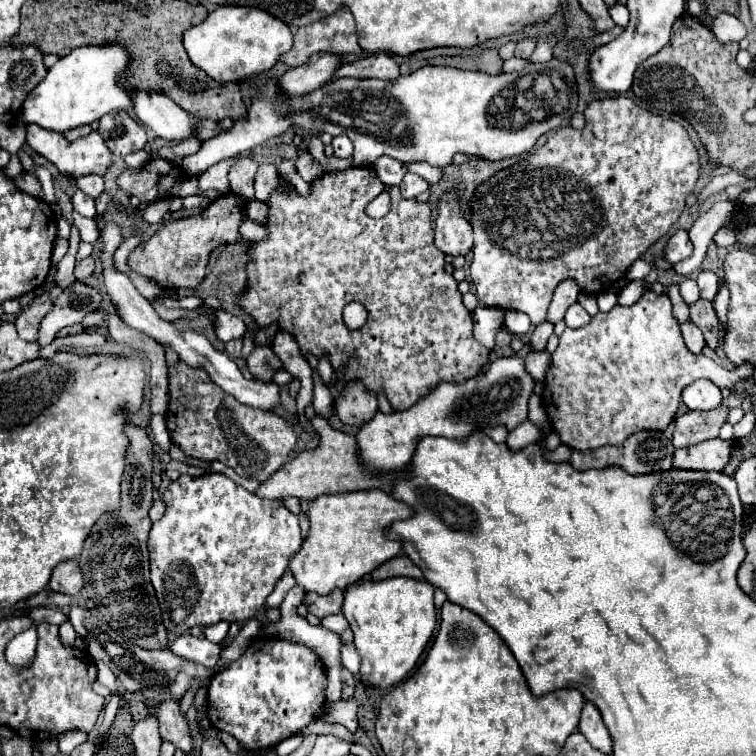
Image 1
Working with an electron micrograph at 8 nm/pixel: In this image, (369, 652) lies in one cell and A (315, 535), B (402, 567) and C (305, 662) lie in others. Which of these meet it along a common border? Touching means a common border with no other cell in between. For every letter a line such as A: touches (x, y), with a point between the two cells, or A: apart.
A: touches (356, 582)
B: touches (396, 576)
C: apart

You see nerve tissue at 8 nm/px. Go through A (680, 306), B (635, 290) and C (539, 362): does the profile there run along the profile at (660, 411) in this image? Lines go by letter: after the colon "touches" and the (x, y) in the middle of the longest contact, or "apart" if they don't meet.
A: touches (671, 310)
B: touches (635, 302)
C: touches (548, 367)

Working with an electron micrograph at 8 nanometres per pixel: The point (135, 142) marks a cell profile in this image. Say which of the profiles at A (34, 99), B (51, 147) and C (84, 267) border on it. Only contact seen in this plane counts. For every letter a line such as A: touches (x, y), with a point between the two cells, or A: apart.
A: touches (111, 112)
B: touches (104, 143)
C: apart

